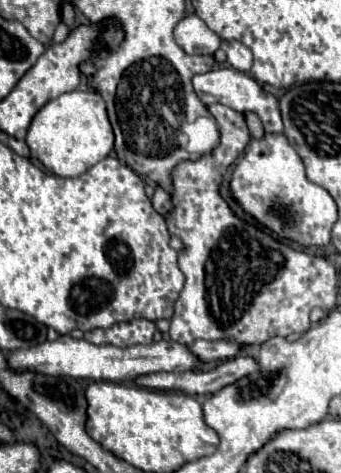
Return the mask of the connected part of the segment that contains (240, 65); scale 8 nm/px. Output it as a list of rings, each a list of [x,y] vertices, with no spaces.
[[[221,41],[221,49],[227,53],[227,63],[237,71],[249,71],[253,63],[251,51],[239,41]]]

